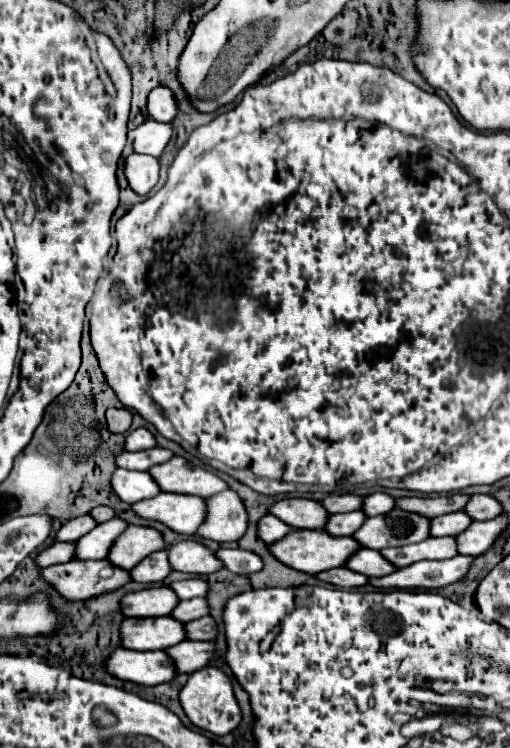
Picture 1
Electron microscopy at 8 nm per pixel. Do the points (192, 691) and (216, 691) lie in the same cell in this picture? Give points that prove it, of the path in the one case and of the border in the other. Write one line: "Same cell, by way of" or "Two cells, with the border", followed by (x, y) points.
Same cell, by way of (204, 692)

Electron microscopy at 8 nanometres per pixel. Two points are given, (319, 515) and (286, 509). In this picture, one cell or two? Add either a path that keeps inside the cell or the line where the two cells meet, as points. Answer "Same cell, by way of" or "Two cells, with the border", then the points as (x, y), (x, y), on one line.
Same cell, by way of (303, 510)

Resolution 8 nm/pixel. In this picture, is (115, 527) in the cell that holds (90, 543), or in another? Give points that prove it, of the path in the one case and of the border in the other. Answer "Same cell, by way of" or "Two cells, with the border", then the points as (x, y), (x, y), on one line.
Same cell, by way of (103, 540)

